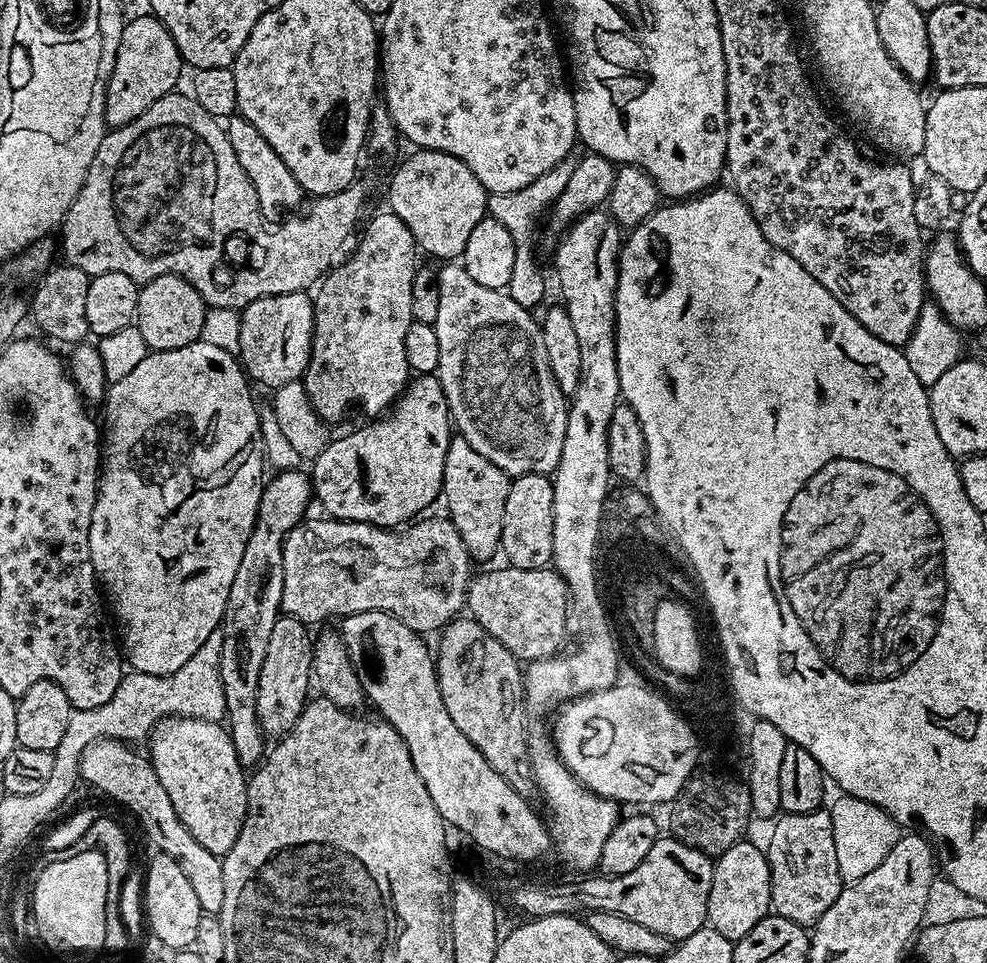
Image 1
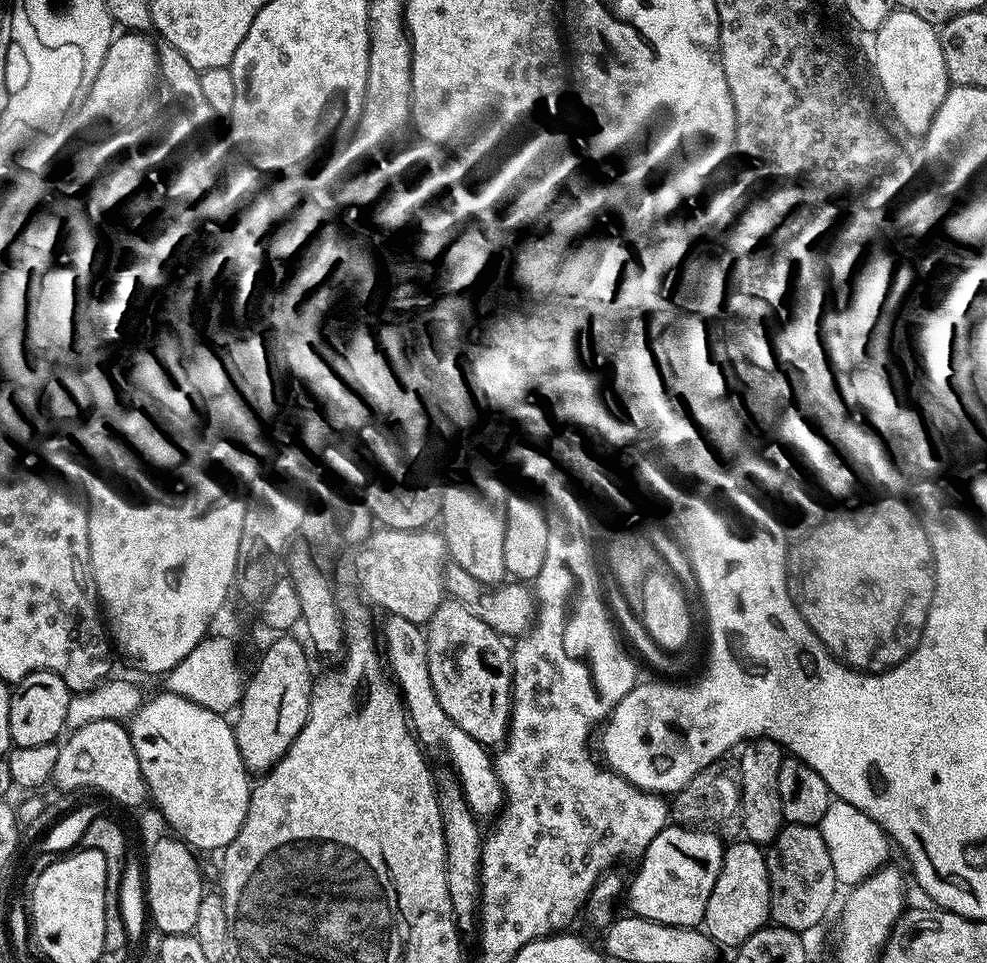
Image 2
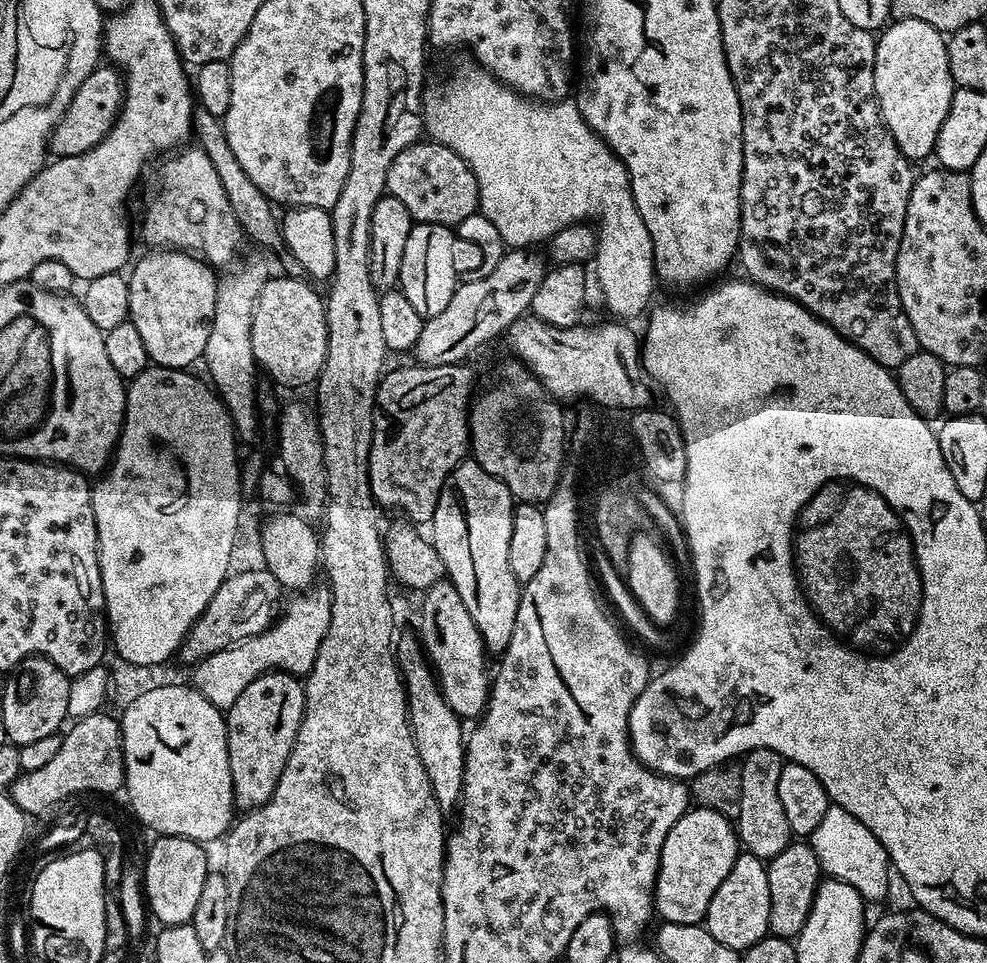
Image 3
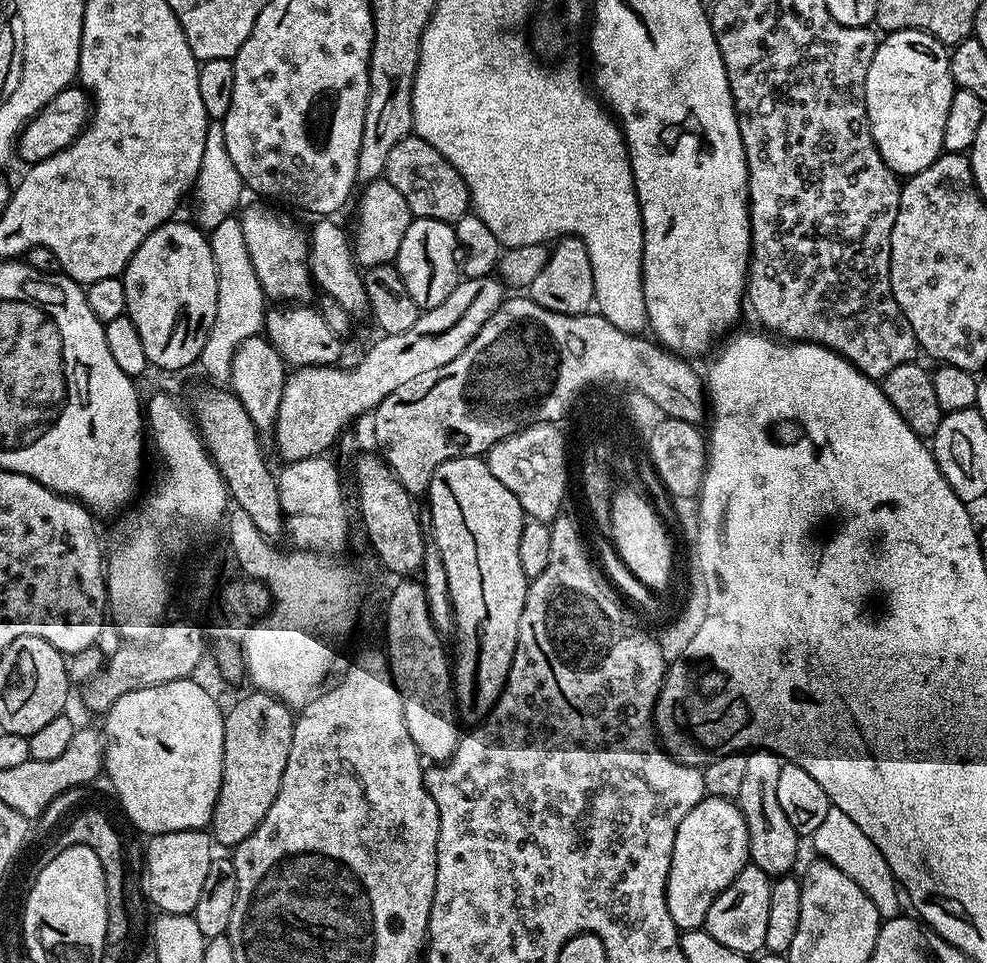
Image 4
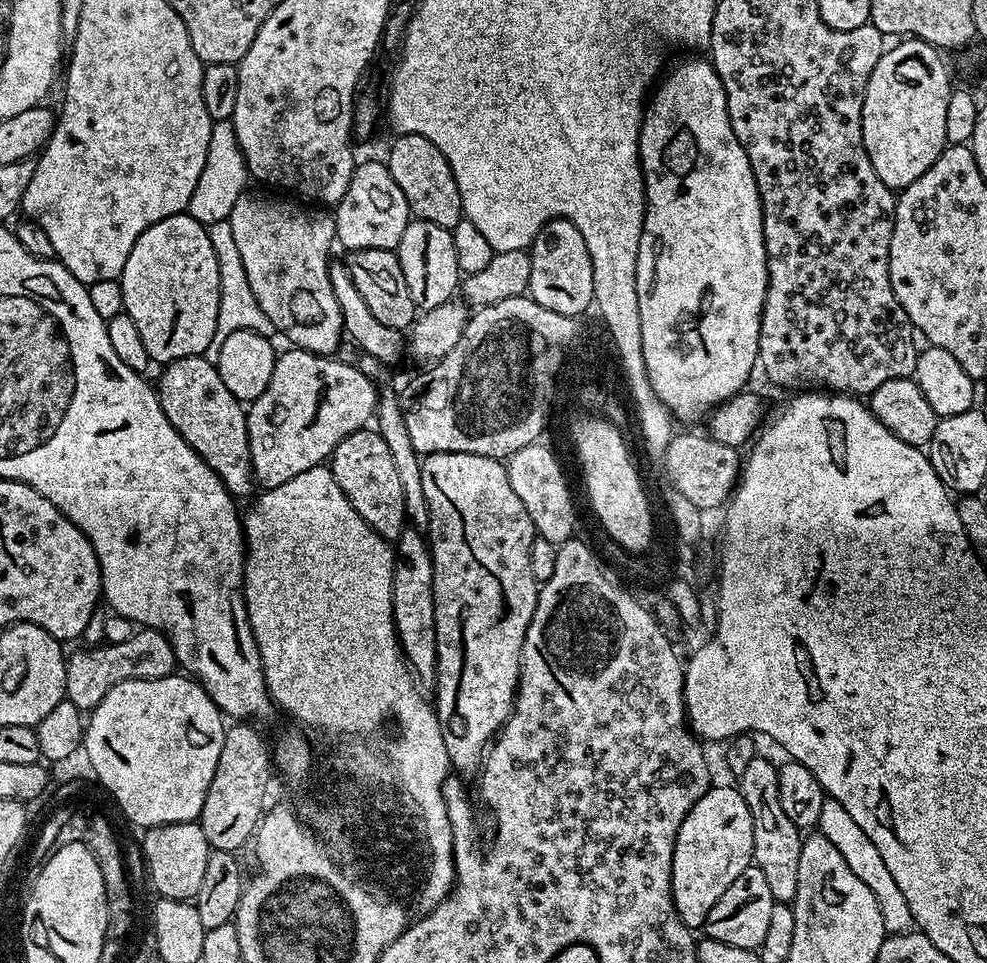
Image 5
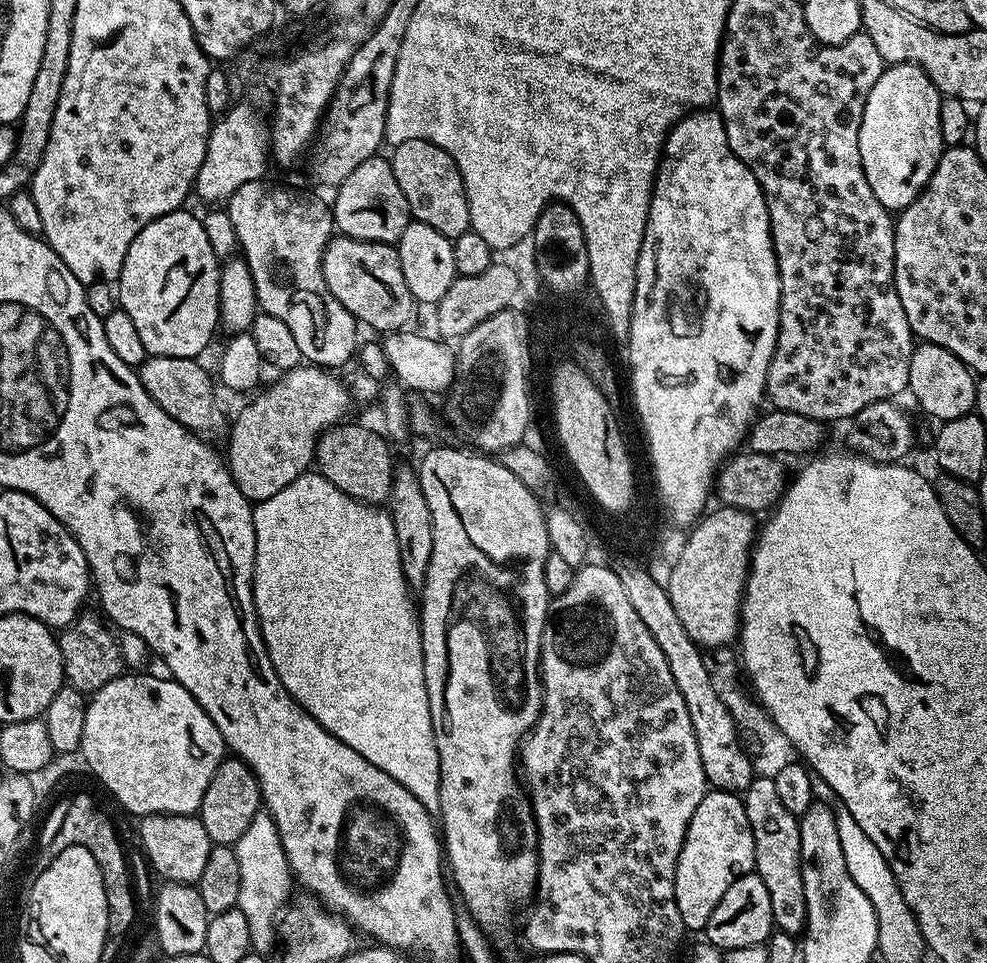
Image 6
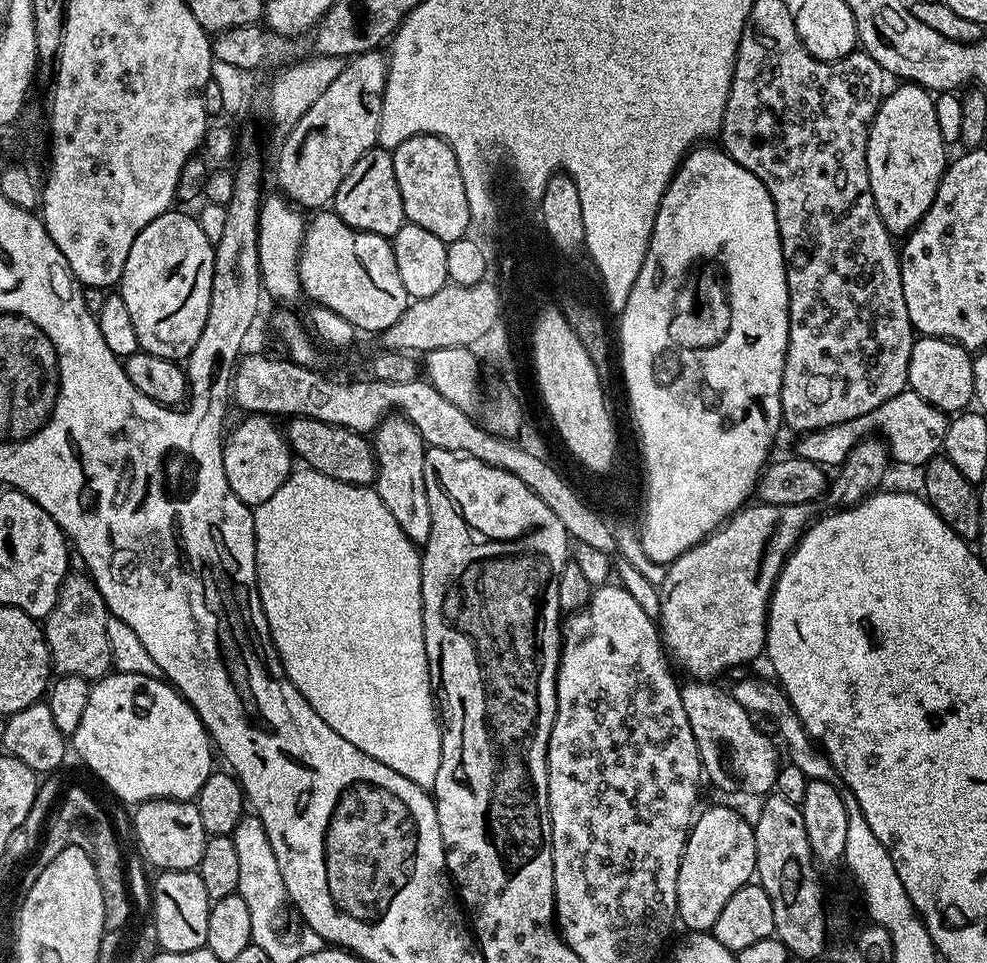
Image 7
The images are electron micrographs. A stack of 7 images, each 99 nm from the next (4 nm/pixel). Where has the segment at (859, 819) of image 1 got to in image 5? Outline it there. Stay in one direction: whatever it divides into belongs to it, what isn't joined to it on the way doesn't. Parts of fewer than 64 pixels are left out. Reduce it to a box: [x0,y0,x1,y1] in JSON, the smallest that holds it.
[818,798,914,933]

